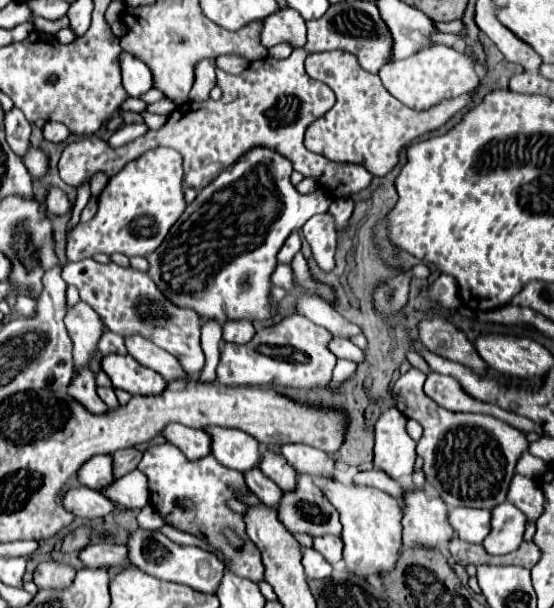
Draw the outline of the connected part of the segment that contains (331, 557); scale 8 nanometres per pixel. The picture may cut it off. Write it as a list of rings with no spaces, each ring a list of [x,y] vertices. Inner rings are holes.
[[[321,535],[317,539],[313,539],[313,549],[319,551],[331,565],[335,565],[337,561],[341,561],[341,551],[343,551],[343,541],[339,537],[333,535]]]

